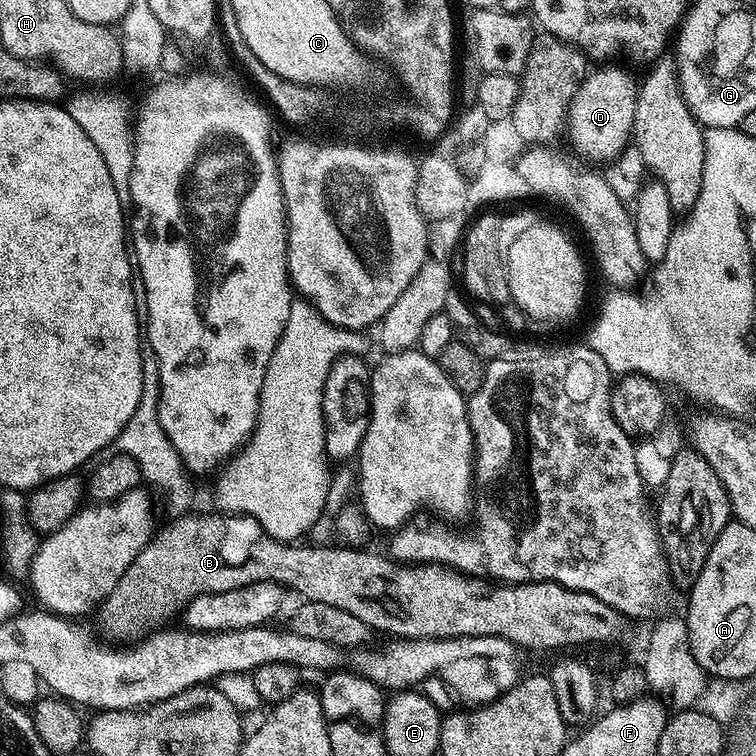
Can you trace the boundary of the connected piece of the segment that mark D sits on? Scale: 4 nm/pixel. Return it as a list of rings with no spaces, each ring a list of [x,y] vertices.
[[[608,62],[597,70],[589,71],[571,107],[568,108],[568,132],[572,140],[581,148],[589,161],[601,160],[607,162],[618,155],[621,150],[629,147],[633,139],[634,110],[636,109],[636,93],[638,91],[637,77],[632,77],[624,68]]]

